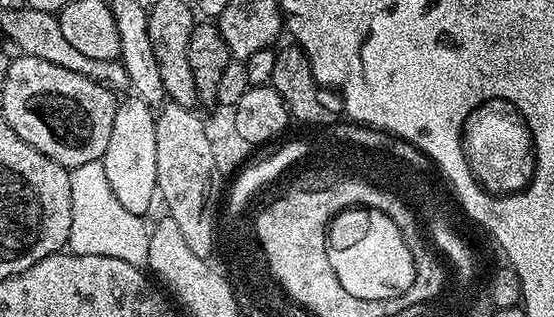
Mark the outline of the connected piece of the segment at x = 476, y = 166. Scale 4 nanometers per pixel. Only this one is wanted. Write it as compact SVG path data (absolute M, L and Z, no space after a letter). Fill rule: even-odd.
M491 102L479 108L477 112L468 110L465 117L461 118L461 126L458 126L458 151L463 163L462 172L471 182L479 174L481 180L487 184L483 188L489 190L503 188L506 195L514 196L519 196L522 192L529 193L535 180L538 160L536 135L533 132L530 117L519 118L517 108L505 102ZM497 174L509 174L509 186L497 188L497 180L499 180Z

